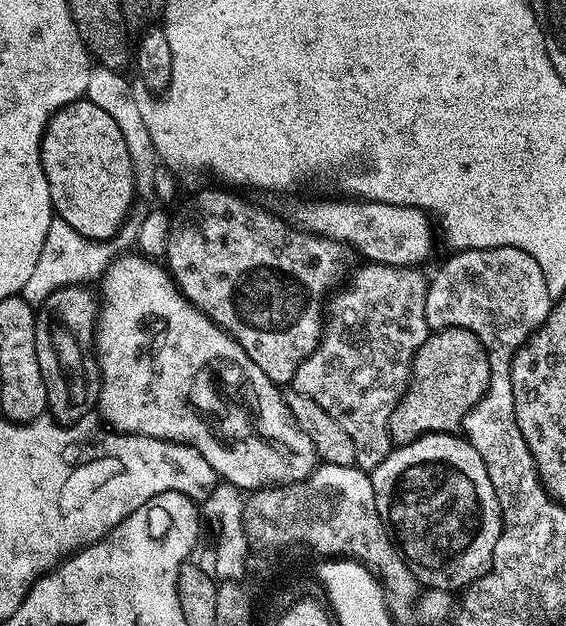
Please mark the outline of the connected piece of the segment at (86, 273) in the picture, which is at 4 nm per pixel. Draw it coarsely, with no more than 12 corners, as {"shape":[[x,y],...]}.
{"shape":[[132,208],[119,233],[87,240],[52,218],[21,294],[41,305],[61,287],[98,280],[147,219]]}

